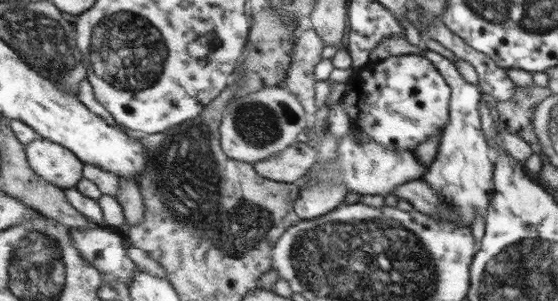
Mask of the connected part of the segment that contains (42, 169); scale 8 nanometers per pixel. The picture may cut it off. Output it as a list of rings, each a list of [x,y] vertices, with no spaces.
[[[41,137],[26,145],[32,167],[62,189],[73,188],[85,178],[85,162],[80,155],[61,143]]]

